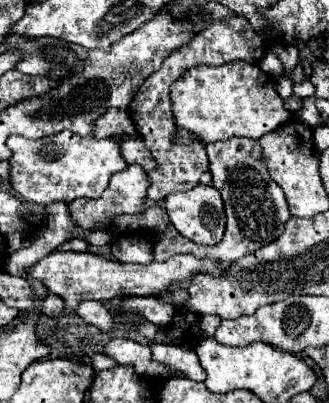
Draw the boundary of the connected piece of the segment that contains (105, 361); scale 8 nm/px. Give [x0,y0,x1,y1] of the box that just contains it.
[92,353,117,371]

